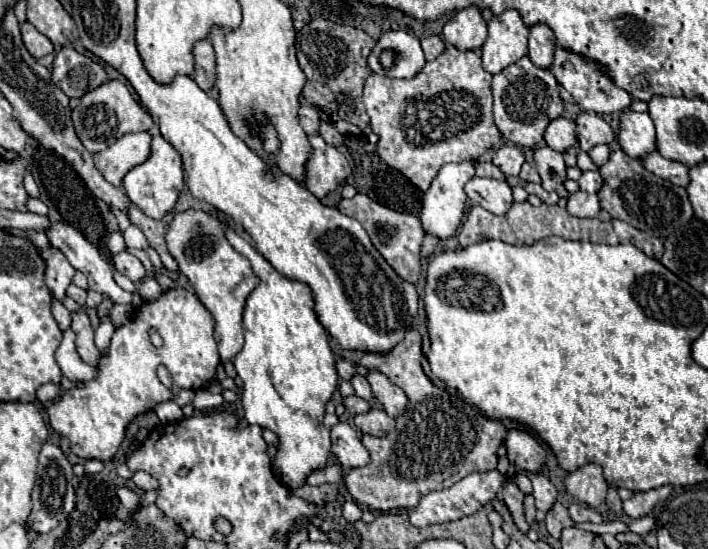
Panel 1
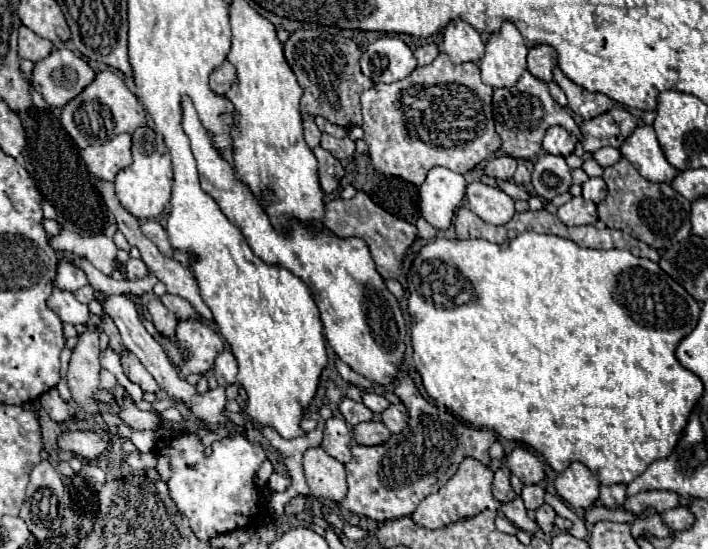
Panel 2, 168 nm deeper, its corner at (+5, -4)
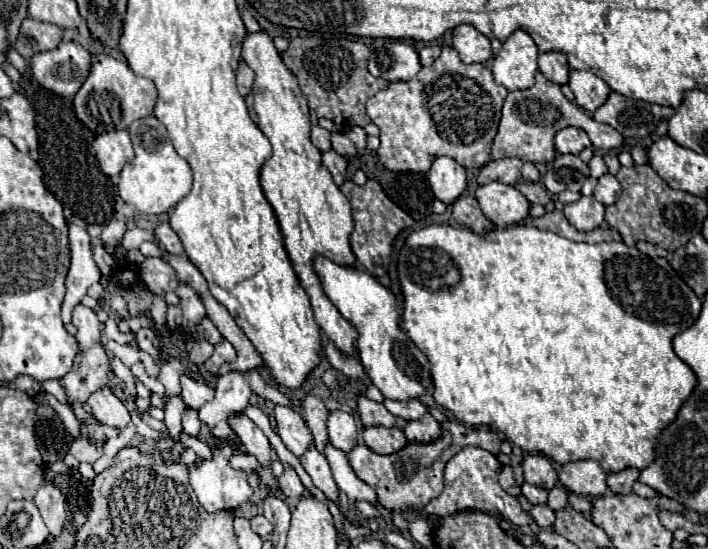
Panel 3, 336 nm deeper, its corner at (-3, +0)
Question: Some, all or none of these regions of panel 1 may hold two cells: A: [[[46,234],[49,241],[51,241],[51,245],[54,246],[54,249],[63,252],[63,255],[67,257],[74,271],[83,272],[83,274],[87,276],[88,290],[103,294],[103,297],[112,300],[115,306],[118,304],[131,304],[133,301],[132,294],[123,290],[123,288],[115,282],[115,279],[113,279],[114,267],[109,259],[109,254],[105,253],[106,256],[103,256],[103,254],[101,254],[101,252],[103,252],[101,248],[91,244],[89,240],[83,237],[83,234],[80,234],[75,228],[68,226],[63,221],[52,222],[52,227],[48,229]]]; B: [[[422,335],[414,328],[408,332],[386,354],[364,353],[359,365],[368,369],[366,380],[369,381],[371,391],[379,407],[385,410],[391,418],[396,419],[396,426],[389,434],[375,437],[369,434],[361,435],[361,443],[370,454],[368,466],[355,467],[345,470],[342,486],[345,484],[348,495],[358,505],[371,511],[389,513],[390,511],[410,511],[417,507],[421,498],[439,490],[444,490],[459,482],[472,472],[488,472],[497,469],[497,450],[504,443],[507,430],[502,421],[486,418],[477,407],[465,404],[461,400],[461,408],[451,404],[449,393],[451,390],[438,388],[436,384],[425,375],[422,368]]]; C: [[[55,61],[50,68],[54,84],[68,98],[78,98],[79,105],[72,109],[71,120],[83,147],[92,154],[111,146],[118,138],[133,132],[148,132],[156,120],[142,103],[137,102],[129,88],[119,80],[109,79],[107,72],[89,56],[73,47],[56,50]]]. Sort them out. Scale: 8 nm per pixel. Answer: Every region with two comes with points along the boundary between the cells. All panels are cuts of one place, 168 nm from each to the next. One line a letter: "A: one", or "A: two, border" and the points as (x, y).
A: one
B: two, border (368, 370), (377, 369), (384, 373), (406, 396), (406, 406), (395, 418)
C: two, border (109, 80), (90, 89), (79, 99)

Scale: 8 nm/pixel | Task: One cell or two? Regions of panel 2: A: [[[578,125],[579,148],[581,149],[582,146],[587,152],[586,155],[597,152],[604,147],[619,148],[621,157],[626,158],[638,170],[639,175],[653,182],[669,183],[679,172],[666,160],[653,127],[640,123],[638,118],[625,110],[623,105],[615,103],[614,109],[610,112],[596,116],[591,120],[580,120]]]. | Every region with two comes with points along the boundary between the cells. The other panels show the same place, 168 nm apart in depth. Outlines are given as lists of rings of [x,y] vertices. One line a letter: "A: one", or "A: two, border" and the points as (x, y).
A: two, border (640, 124), (622, 141), (619, 148)

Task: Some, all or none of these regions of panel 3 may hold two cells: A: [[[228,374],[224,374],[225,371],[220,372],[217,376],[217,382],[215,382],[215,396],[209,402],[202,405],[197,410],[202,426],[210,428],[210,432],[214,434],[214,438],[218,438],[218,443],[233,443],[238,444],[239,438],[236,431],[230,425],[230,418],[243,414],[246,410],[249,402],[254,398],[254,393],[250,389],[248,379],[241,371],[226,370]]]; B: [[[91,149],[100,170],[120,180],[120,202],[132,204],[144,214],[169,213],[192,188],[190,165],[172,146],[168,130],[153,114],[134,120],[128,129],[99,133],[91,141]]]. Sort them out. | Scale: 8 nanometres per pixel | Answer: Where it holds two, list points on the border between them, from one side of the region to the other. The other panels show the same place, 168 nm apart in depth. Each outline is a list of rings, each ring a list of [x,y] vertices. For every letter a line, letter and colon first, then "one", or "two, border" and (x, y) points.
A: one
B: two, border (127, 129), (134, 155), (121, 169), (118, 177)

